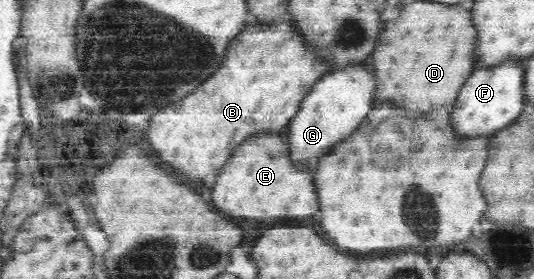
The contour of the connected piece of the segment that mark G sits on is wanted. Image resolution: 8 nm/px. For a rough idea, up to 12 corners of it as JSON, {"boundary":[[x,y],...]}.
{"boundary":[[372,66],[324,75],[284,132],[314,164],[372,110]]}

